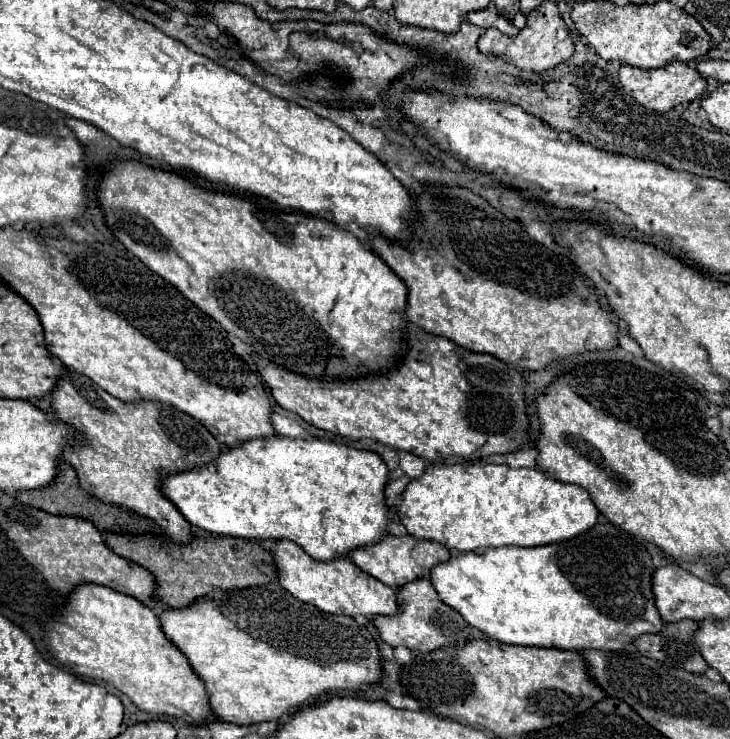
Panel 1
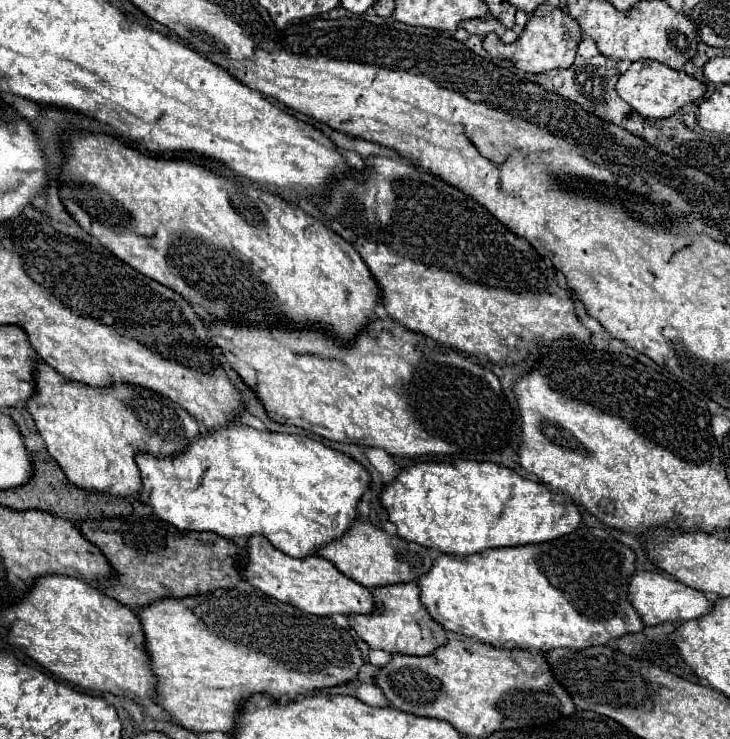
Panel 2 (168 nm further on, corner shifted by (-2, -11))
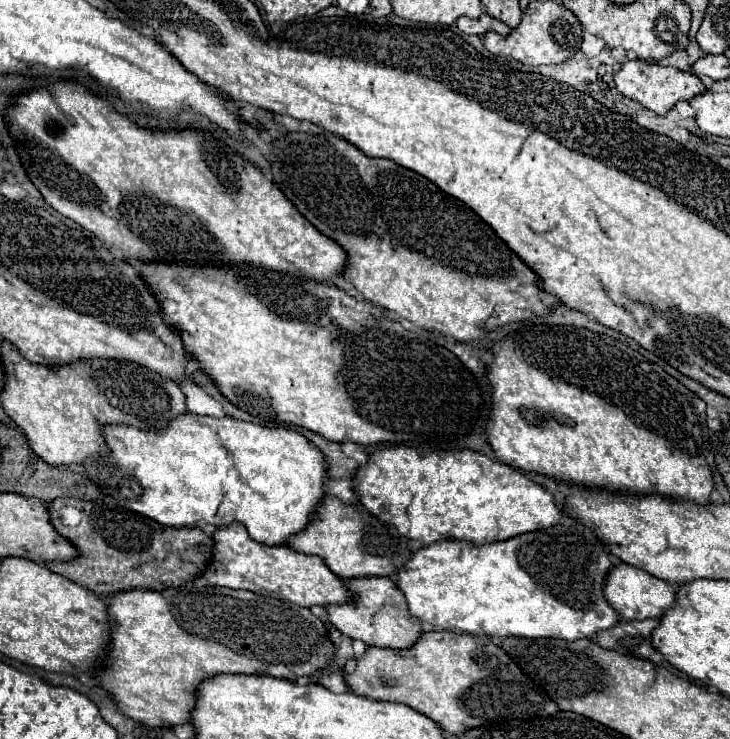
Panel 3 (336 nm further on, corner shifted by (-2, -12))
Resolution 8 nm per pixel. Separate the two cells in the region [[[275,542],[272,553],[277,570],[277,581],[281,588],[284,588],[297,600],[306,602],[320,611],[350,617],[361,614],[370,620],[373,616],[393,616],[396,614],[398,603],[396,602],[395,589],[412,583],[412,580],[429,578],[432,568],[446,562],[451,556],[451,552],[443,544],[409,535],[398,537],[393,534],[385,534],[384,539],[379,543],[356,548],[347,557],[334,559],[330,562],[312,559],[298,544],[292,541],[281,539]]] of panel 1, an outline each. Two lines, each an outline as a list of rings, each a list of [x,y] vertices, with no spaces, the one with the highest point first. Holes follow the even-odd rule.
[[[385,534],[383,540],[371,546],[359,547],[351,551],[347,558],[354,562],[360,570],[380,580],[382,584],[392,589],[399,589],[412,580],[429,578],[432,568],[450,559],[451,552],[439,542],[414,538],[409,535],[398,537],[393,534]]]
[[[285,539],[276,540],[273,550],[278,582],[291,596],[320,611],[353,617],[361,614],[370,619],[373,616],[393,616],[398,609],[395,589],[390,588],[360,570],[349,558],[321,562],[312,559],[298,544]]]

